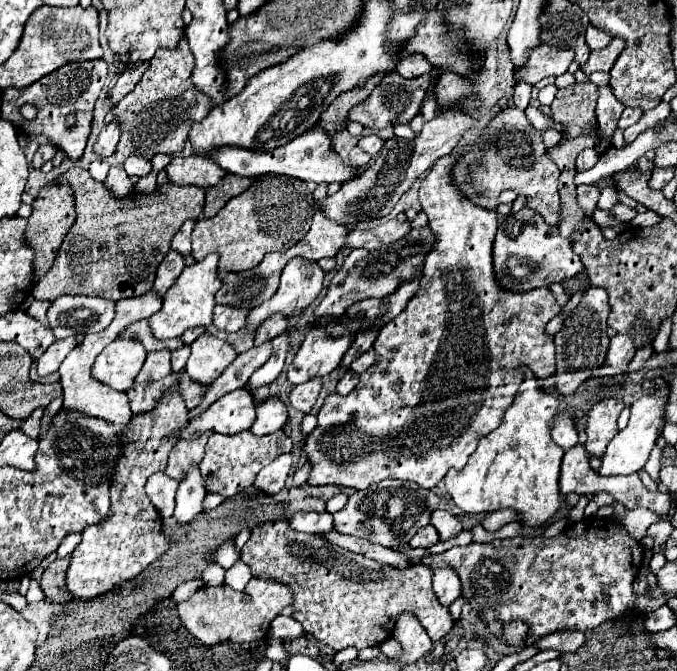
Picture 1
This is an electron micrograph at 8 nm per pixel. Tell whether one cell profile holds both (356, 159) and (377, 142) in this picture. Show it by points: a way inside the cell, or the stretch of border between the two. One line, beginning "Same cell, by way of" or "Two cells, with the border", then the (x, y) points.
Two cells, with the border (356, 147), (362, 149), (363, 151), (365, 151), (365, 153), (368, 153), (370, 156), (372, 156)

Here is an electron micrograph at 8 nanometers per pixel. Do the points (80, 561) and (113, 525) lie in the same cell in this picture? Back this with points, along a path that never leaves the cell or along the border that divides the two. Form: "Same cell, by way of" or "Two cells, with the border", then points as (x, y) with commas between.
Same cell, by way of (99, 549)

